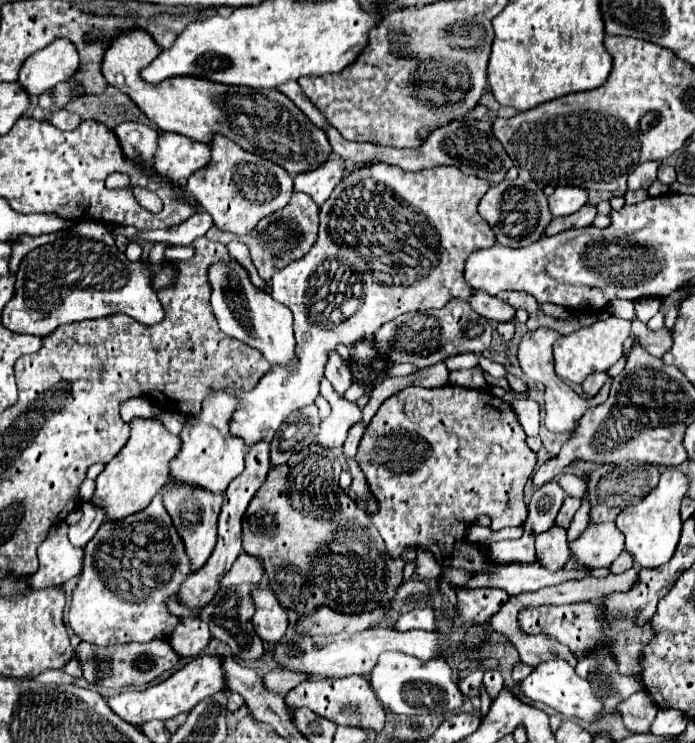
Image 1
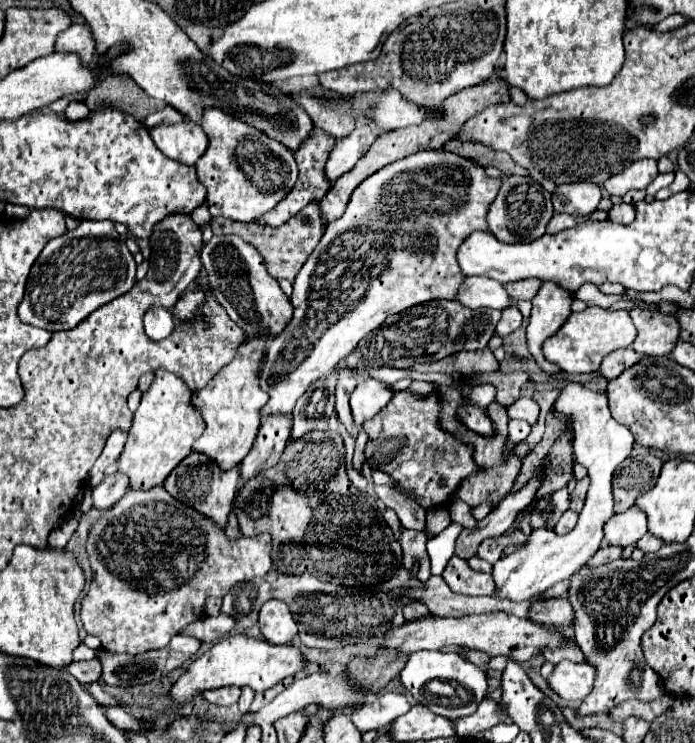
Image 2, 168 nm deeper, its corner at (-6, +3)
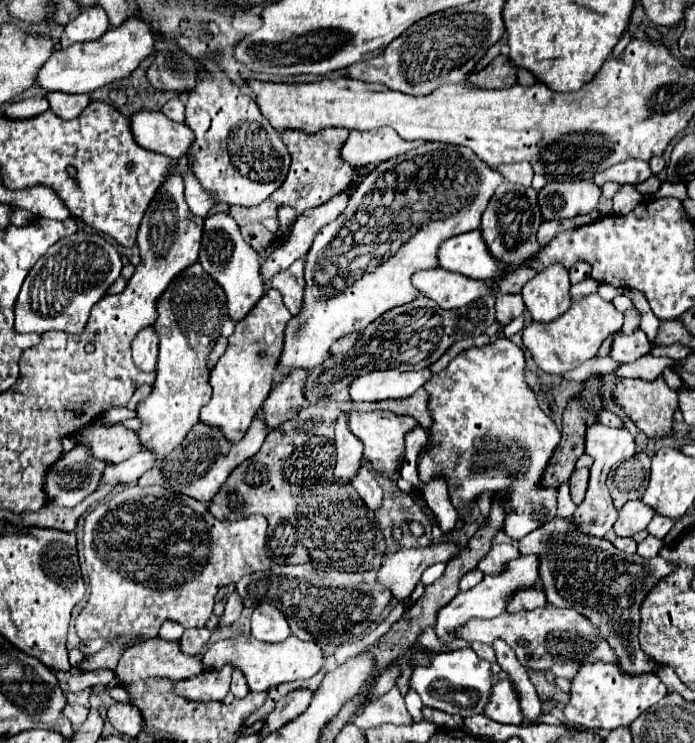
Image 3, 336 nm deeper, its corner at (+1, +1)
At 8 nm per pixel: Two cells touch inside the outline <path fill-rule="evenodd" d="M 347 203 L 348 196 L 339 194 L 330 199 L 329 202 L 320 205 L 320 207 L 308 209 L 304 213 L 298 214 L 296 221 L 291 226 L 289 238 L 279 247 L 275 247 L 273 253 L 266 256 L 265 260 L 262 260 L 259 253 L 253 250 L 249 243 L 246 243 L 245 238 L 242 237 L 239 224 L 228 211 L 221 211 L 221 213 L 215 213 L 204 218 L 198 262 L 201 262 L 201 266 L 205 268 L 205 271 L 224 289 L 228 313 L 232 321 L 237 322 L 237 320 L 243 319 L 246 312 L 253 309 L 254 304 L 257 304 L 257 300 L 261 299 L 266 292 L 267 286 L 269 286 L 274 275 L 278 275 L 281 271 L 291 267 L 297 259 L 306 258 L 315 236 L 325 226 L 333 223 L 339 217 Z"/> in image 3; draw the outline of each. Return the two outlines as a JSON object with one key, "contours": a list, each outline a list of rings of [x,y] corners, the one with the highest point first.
{"contours":[[[[339,194],[320,207],[308,209],[304,213],[298,214],[296,221],[291,226],[289,238],[279,247],[275,247],[273,253],[266,256],[265,260],[260,263],[263,284],[269,286],[274,275],[291,267],[297,259],[306,258],[315,236],[339,217],[347,203],[348,196]]],[[[221,211],[204,218],[198,262],[201,262],[205,271],[224,289],[228,313],[234,322],[243,319],[246,312],[253,309],[254,304],[257,304],[257,300],[261,299],[267,290],[267,285],[263,284],[260,275],[262,257],[249,243],[246,243],[239,224],[228,211]]]]}

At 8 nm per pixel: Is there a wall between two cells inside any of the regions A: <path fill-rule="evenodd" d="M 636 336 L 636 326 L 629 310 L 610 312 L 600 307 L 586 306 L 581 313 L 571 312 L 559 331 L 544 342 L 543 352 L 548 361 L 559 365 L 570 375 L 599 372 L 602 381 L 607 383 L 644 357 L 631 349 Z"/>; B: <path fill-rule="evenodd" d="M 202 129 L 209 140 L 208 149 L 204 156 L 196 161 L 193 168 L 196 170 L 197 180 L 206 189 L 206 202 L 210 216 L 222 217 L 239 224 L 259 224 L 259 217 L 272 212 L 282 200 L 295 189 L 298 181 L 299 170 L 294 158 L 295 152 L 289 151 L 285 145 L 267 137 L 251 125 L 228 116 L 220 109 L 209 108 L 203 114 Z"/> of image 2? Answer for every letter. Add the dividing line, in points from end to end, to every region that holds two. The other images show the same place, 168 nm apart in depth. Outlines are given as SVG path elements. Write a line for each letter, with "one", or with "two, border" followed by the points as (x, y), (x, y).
A: two, border (630, 348), (618, 348), (610, 352), (600, 362), (599, 371)
B: one

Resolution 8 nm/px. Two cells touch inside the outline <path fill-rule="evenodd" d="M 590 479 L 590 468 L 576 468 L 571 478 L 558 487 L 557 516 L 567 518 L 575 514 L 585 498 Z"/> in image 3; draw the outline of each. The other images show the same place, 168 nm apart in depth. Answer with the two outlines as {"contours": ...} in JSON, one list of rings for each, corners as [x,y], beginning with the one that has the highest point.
{"contours":[[[[576,468],[569,480],[570,495],[575,505],[581,505],[590,479],[590,468]]],[[[569,480],[562,483],[558,487],[558,500],[557,500],[557,516],[558,518],[567,518],[575,514],[578,505],[573,503],[570,495]]]]}

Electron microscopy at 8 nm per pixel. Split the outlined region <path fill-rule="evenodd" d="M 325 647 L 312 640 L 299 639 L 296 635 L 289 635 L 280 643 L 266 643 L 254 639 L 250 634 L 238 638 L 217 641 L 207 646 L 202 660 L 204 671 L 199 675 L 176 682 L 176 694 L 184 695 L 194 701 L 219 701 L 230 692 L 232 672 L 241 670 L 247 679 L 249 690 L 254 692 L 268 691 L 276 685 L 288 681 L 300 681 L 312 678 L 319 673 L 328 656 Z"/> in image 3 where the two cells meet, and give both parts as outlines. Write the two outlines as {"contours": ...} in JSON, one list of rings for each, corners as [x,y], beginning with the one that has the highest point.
{"contours":[[[[250,634],[238,638],[217,641],[207,646],[202,660],[204,671],[219,671],[226,664],[234,670],[241,670],[247,679],[249,690],[254,692],[268,691],[276,685],[288,681],[300,681],[312,678],[319,673],[328,656],[325,647],[312,640],[299,639],[296,635],[289,635],[280,643],[266,643],[254,639]]],[[[230,664],[219,671],[202,671],[199,675],[176,682],[176,694],[194,701],[219,701],[230,692],[232,672]]]]}

